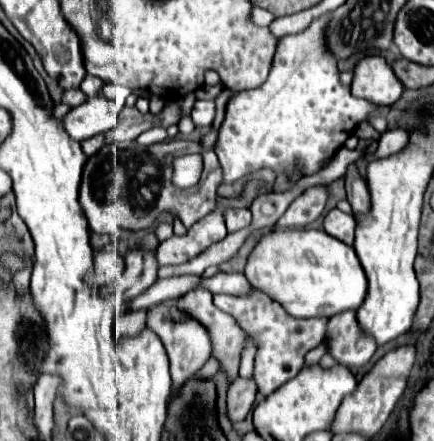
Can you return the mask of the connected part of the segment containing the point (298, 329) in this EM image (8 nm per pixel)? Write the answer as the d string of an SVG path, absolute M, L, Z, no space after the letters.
M253 289L247 295L213 295L215 307L221 311L233 315L237 323L249 333L253 339L257 353L255 353L255 369L253 379L257 385L257 391L261 395L271 395L277 387L281 387L285 381L293 379L303 363L305 355L315 349L327 335L327 319L315 317L315 319L295 319L283 313L283 307L275 301L271 301L265 293Z

